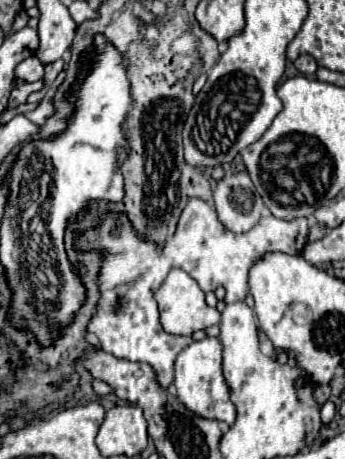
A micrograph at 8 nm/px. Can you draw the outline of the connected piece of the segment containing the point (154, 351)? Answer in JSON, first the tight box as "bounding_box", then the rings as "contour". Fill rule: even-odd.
{"bounding_box":[73,199,309,389],"contour":[[[193,199],[185,205],[175,235],[165,245],[153,245],[133,233],[133,225],[125,221],[125,211],[107,211],[95,227],[79,231],[73,237],[75,251],[99,251],[101,269],[97,275],[97,287],[101,289],[101,301],[97,313],[87,325],[87,333],[99,339],[99,347],[119,359],[149,363],[157,375],[157,383],[167,389],[173,383],[175,357],[193,341],[191,337],[169,335],[159,323],[157,303],[153,299],[153,287],[159,287],[173,267],[187,271],[199,287],[215,291],[219,285],[227,289],[227,303],[245,301],[249,295],[249,269],[253,261],[265,257],[265,253],[289,253],[299,255],[307,243],[309,223],[305,217],[285,221],[279,217],[261,217],[259,223],[247,233],[231,233],[217,219],[215,209],[203,199]]]}

